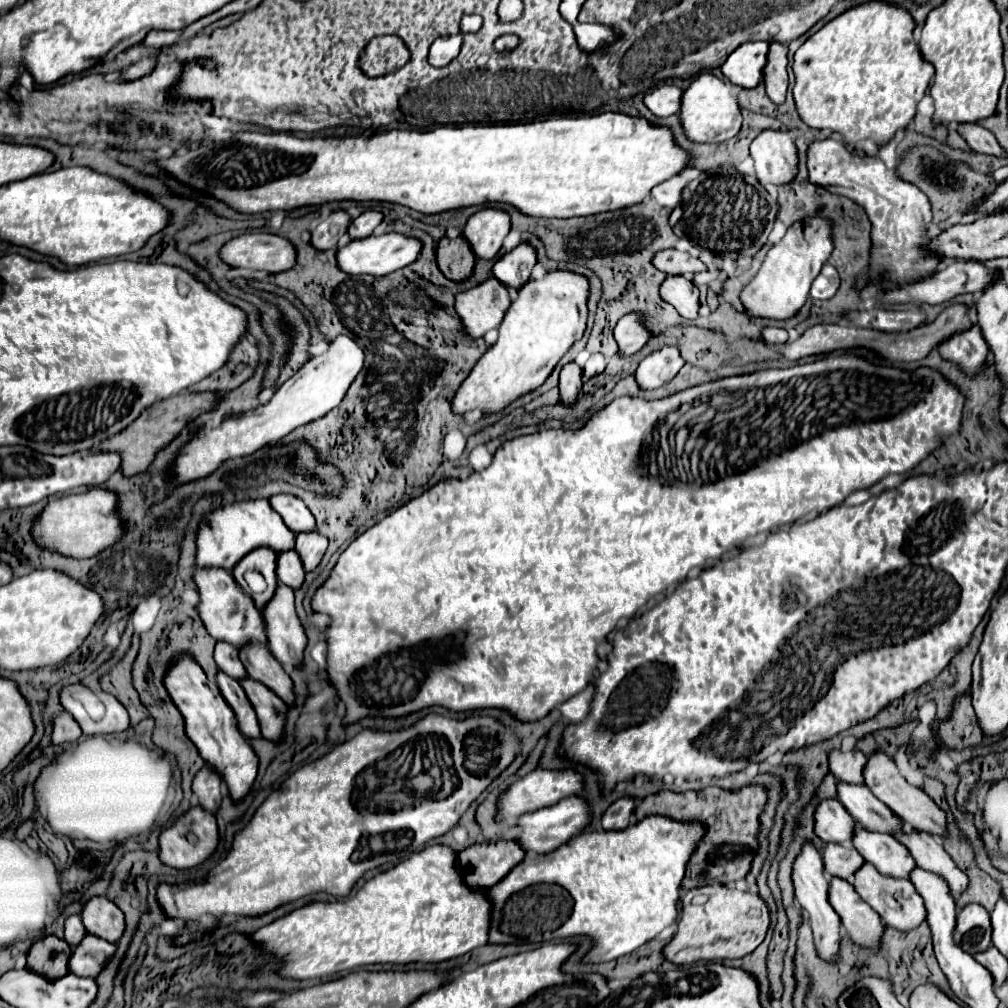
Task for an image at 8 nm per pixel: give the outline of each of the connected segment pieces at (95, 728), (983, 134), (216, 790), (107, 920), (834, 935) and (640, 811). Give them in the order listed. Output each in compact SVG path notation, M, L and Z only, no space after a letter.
M67 688L61 692L61 704L63 704L63 706L73 714L73 718L79 722L83 734L95 736L95 734L115 734L115 732L127 730L127 728L129 728L129 714L127 714L127 710L123 708L123 704L121 704L117 698L113 698L111 694L107 694L107 692L101 692L99 698L101 698L101 702L105 704L107 714L105 714L101 720L95 722L95 720L89 718L89 714L85 712L85 708L83 708L77 700L73 700L73 696L69 694Z
M979 122L977 124L957 124L957 132L963 136L963 140L981 154L993 154L993 156L1005 156L999 142L995 136L983 128Z
M205 766L203 770L197 772L195 780L193 780L193 792L199 800L199 806L203 806L203 810L207 812L217 812L221 806L221 778L217 776L217 772L209 766Z
M97 896L91 898L81 912L83 924L89 934L107 942L117 942L125 932L125 914L111 900Z
M811 844L803 846L803 852L799 854L799 858L793 864L793 882L795 882L795 898L809 916L819 958L825 962L835 962L839 958L839 950L841 950L841 920L839 920L839 914L833 912L831 902L827 900L829 884L823 876L823 860Z
M745 784L737 790L725 790L717 786L687 792L661 790L641 800L641 804L635 810L635 818L641 820L651 814L663 814L675 820L701 820L707 826L707 834L695 848L683 878L683 888L691 890L711 882L735 884L739 878L745 878L749 874L751 862L759 850L759 818L765 812L767 802L767 788L761 784Z

